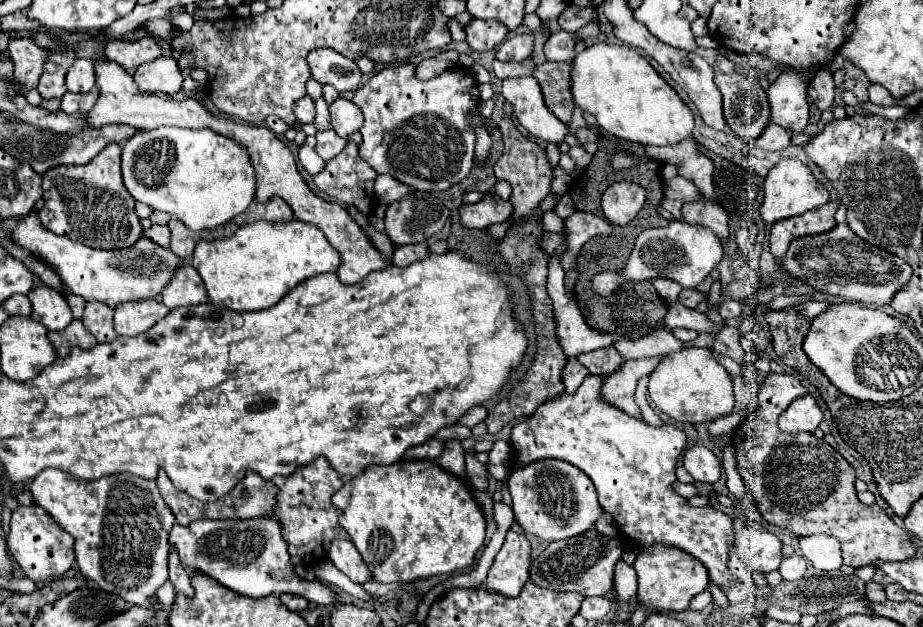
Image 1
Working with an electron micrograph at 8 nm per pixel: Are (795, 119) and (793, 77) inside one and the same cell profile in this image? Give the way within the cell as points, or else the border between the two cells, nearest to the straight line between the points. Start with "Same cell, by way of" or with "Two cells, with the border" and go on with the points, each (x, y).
Same cell, by way of (793, 116)

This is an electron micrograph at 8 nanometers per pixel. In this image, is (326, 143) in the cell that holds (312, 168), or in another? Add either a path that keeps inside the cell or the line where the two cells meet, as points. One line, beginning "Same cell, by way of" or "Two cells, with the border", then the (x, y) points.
Two cells, with the border (315, 135), (315, 152), (317, 152), (317, 154), (321, 156), (321, 158), (325, 160), (326, 163)

